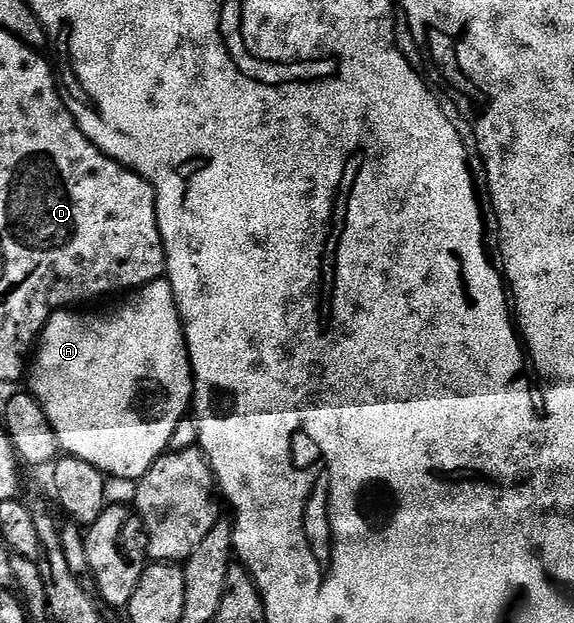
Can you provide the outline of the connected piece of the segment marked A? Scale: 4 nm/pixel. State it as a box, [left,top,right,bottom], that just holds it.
[28,278,194,481]

